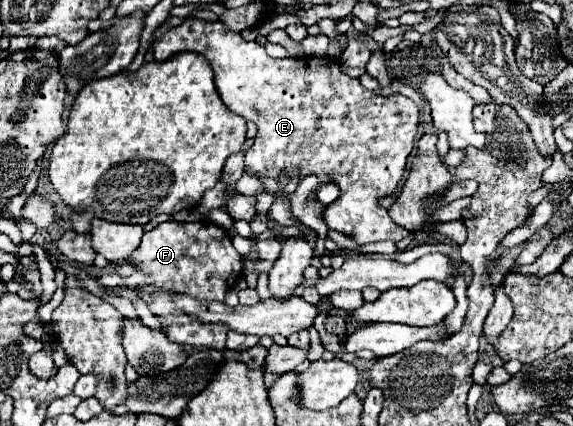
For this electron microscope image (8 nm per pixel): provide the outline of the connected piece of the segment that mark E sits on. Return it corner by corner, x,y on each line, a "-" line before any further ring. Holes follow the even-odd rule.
185,17
181,25
165,31
155,43
153,53
155,61
165,61
173,53
193,51
201,53
213,73
215,85
223,99
223,103
237,115
253,121
257,125
255,143
245,151
245,171
263,177
277,179
281,171
287,171
289,177
303,179
309,173
315,173
319,179
333,179
341,195
339,199
325,209
323,217
327,227
337,229
345,235
351,235
359,245
377,243
377,241
401,241
410,234
408,230
393,223
387,209
377,205
379,197
391,195
403,177
405,161
413,149
413,139
419,127
419,107
405,95
375,95
373,91
365,89
359,79
345,75
339,69
337,61
323,59
323,57
285,57
273,59
265,53
259,41
245,41
239,33
225,29
221,21
209,23
195,17
-
329,61
331,65
325,67
323,63

